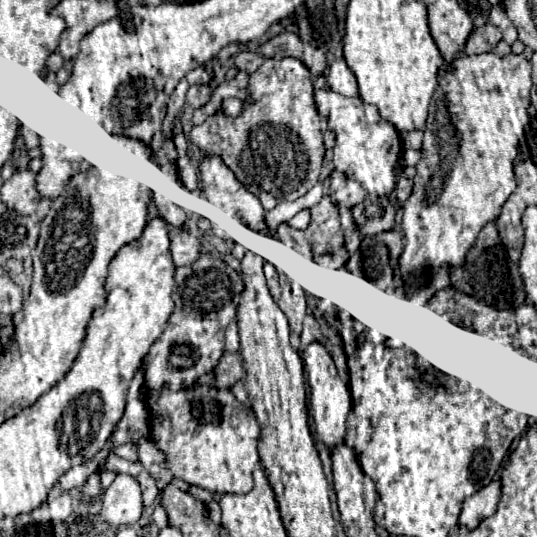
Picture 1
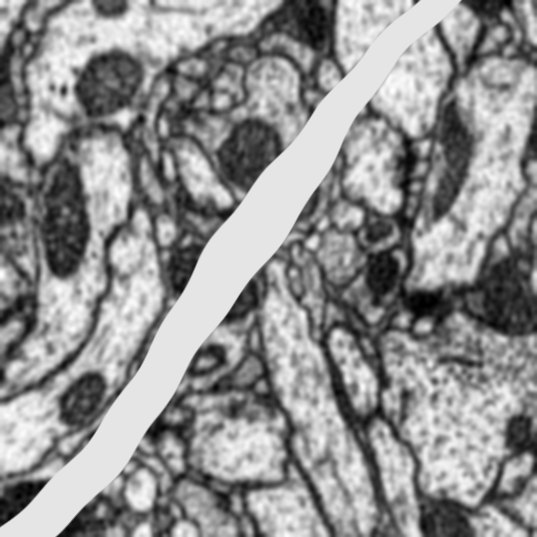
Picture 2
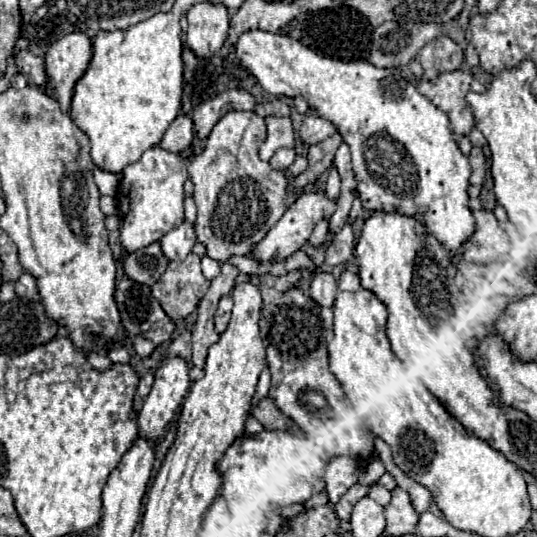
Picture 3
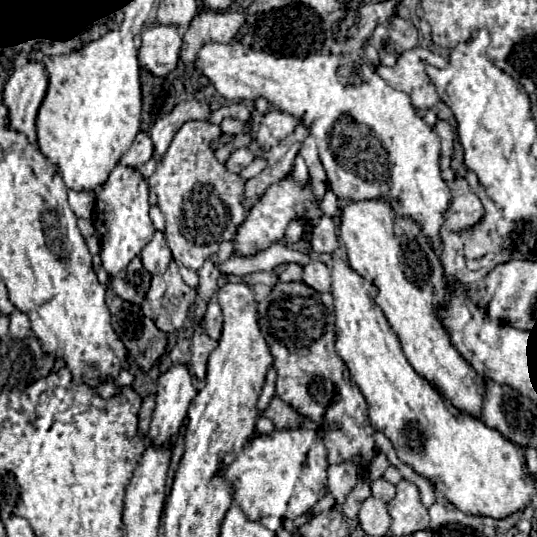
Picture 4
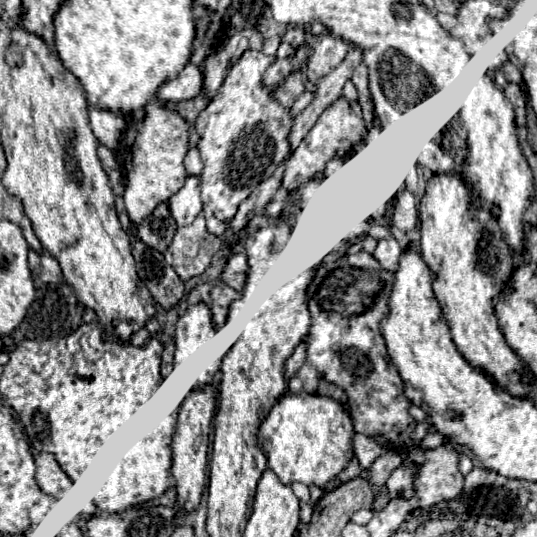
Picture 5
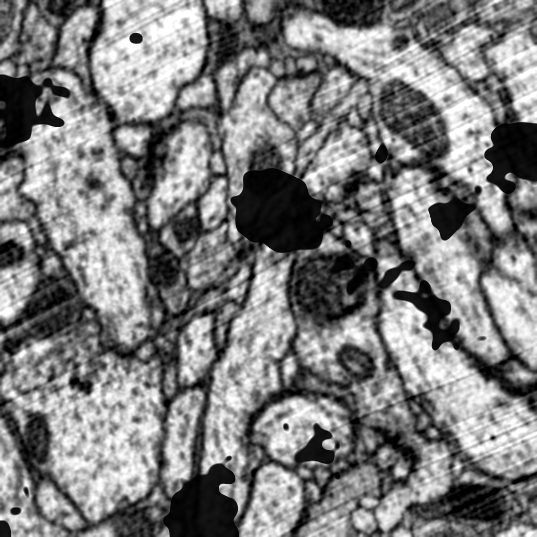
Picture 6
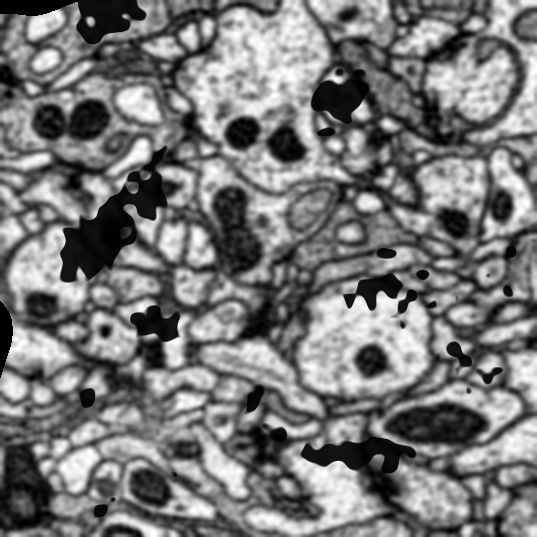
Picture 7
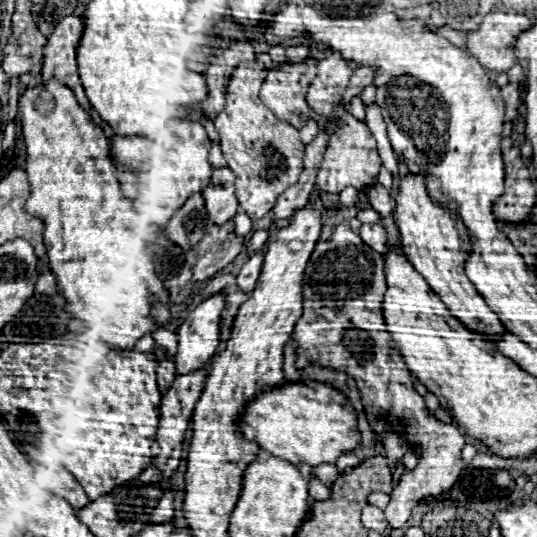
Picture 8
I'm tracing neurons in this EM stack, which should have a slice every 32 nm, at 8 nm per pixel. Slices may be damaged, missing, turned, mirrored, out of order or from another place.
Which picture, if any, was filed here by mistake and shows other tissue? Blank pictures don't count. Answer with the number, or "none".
7

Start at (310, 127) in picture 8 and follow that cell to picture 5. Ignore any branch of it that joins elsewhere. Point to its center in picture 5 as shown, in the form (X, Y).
(301, 104)

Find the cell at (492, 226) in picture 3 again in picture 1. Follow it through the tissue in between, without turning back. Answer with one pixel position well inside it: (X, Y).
(17, 193)

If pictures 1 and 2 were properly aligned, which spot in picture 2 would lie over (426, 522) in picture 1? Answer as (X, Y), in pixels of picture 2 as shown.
(466, 486)

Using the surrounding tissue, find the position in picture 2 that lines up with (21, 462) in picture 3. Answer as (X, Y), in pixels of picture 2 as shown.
(494, 432)

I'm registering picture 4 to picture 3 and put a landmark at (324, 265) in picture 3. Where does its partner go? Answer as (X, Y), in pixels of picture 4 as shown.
(310, 254)

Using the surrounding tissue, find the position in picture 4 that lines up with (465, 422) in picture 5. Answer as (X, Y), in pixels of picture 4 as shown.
(423, 446)

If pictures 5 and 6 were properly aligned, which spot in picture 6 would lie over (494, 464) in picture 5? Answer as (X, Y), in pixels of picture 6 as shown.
(482, 467)

